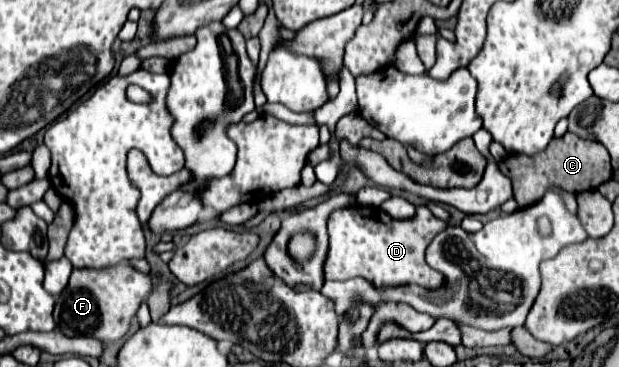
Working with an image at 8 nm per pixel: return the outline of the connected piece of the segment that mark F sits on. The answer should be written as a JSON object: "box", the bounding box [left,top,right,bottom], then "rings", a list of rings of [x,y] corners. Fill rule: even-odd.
{"box":[55,263,151,341],"rings":[[[127,263],[117,267],[103,267],[103,269],[73,269],[67,289],[57,297],[55,303],[55,323],[57,327],[69,335],[87,335],[99,341],[117,341],[121,339],[131,325],[131,317],[137,313],[137,307],[151,291],[151,277],[139,273]]]}

